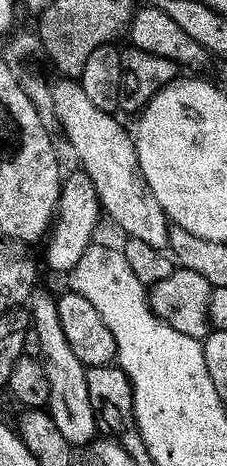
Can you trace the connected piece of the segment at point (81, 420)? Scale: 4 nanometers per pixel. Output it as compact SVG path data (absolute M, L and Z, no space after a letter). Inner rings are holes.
M56 324L50 326L35 325L32 330L33 337L38 337L38 350L40 361L48 378L48 400L46 406L53 422L68 440L71 447L77 448L93 442L96 431L99 429L98 421L92 412L92 400L88 396L88 380L86 379L87 367L72 352L72 347L68 345L67 338L64 337L64 328ZM42 353L42 354L41 354ZM95 430L95 431L94 431Z

